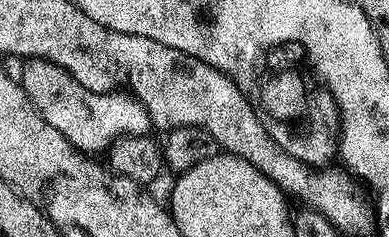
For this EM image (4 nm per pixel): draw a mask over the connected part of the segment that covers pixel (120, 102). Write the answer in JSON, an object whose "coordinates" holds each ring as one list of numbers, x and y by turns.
{"coordinates":[[30,58,23,63,24,78,22,85,24,93,40,110,40,115,51,126,60,126,60,117,68,110,68,122,77,126,76,134,71,135,75,146,85,152,96,152,99,146,111,147,117,138,148,134,153,129,146,108,137,98,127,92,111,94,95,94,79,86,76,81,58,64,47,62,44,58]]}

